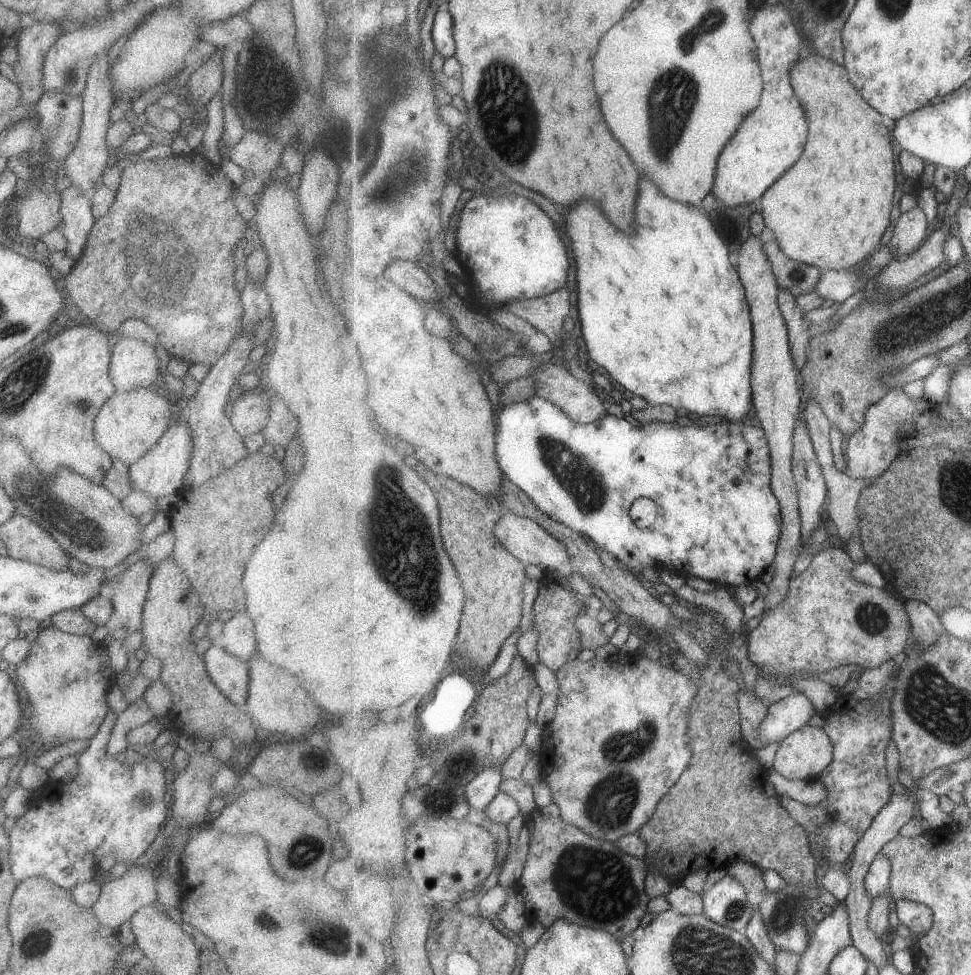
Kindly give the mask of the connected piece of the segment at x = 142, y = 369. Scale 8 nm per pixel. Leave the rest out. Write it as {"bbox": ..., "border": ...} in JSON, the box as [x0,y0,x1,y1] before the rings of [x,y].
{"bbox":[111,337,161,392],"border":[[[121,337],[111,348],[111,384],[121,392],[154,387],[161,378],[157,362],[157,354],[148,343],[141,339]]]}

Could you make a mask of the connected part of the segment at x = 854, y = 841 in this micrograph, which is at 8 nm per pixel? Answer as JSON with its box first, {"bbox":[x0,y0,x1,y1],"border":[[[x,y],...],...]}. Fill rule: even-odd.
{"bbox":[782,650,907,869],"border":[[[907,650],[894,659],[895,668],[887,687],[874,702],[854,700],[851,697],[832,699],[833,714],[824,720],[823,730],[834,745],[834,760],[818,779],[827,788],[829,798],[821,804],[803,804],[790,796],[782,796],[782,805],[800,822],[809,837],[809,848],[816,864],[831,864],[839,869],[853,854],[861,838],[868,833],[876,817],[892,801],[892,776],[887,772],[887,745],[891,739],[890,699],[897,690],[897,678],[901,674]],[[821,846],[819,850],[815,848]]]}

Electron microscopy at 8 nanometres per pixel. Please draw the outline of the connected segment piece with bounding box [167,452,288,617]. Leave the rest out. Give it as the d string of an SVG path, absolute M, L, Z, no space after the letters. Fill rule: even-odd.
M253 452L199 486L181 486L175 490L177 500L167 511L173 533L171 556L189 578L201 607L213 617L225 610L239 610L245 604L241 588L245 562L253 546L265 536L265 530L273 526L271 493L287 479L276 455ZM229 568L231 574L227 574Z

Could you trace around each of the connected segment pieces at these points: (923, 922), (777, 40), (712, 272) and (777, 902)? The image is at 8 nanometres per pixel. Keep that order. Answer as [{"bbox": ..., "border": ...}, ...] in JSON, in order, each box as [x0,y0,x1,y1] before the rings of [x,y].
[{"bbox":[895,900,933,937],"border":[[[899,900],[895,903],[895,912],[901,924],[908,927],[913,935],[919,934],[923,937],[933,928],[933,910],[923,903]]]},{"bbox":[712,4,809,208],"border":[[[775,4],[773,8],[765,5],[757,10],[750,30],[757,40],[765,86],[759,108],[745,117],[718,158],[718,174],[712,194],[720,204],[730,208],[743,203],[758,203],[765,192],[793,164],[797,164],[809,134],[809,120],[791,82],[792,66],[806,55],[799,28],[793,24],[791,14]]]},{"bbox":[563,180,754,422],"border":[[[641,180],[641,196],[637,200],[637,230],[635,234],[627,234],[603,214],[603,210],[585,200],[569,210],[563,212],[567,220],[567,234],[573,240],[573,250],[577,254],[579,266],[579,313],[583,338],[587,344],[590,358],[603,367],[622,387],[633,395],[638,395],[652,406],[668,405],[673,408],[687,408],[691,412],[709,416],[720,417],[730,422],[745,422],[747,414],[754,408],[752,390],[752,367],[754,356],[754,322],[752,310],[748,301],[748,294],[741,280],[738,267],[729,260],[729,246],[723,242],[719,232],[715,230],[711,218],[703,214],[697,205],[690,205],[678,200],[673,200],[669,195],[651,180]]]},{"bbox":[759,885,812,955],"border":[[[789,885],[776,894],[767,893],[759,904],[760,914],[765,920],[768,936],[776,949],[788,949],[793,953],[803,955],[808,950],[811,934],[809,934],[809,913],[812,900],[803,895],[799,885]]]}]

